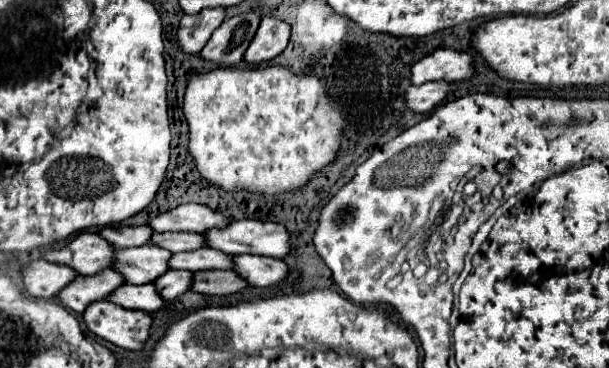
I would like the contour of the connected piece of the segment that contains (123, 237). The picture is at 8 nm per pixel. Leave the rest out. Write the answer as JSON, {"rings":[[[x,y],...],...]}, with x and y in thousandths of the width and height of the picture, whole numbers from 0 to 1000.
{"rings":[[[172,614],[163,641],[176,652],[189,674],[215,674],[215,668],[235,668],[248,652],[248,620],[241,614]]]}

